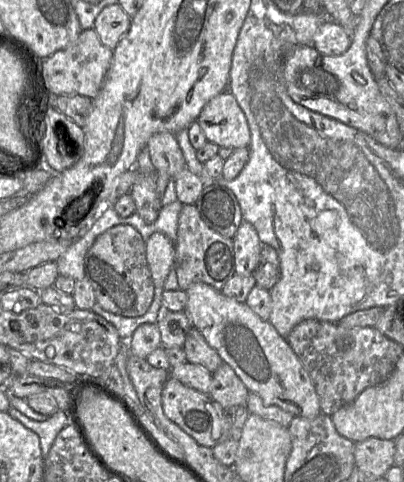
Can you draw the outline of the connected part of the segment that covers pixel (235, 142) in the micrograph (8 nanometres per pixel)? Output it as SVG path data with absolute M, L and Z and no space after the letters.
M228 89L211 98L196 121L207 141L219 147L236 149L250 144L248 122L235 96Z

